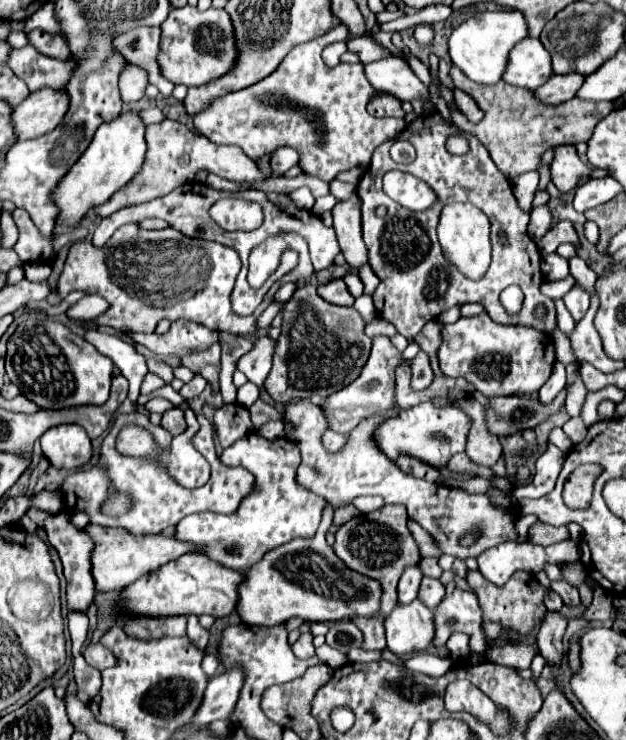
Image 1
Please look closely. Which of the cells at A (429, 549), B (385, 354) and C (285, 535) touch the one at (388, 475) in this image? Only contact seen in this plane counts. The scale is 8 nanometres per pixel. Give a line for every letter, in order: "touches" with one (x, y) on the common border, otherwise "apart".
A: touches (428, 533)
B: touches (365, 418)
C: touches (297, 471)

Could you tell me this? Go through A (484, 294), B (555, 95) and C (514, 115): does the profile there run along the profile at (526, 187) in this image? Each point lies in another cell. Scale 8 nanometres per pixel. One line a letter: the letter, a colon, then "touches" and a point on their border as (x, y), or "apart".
A: touches (516, 199)
B: apart
C: touches (523, 173)

